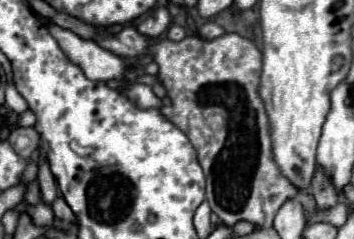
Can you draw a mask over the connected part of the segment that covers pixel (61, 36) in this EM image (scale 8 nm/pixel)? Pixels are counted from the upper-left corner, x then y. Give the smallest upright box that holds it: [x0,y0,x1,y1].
[47,24,125,80]

